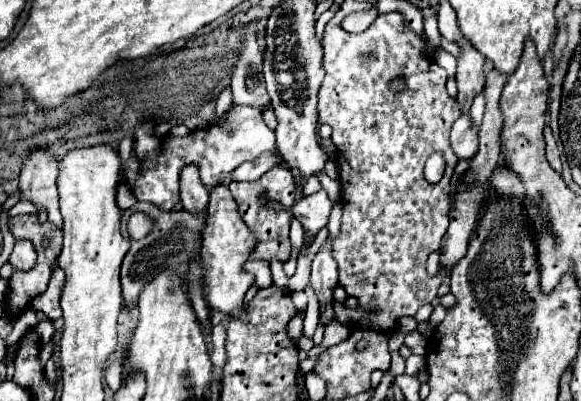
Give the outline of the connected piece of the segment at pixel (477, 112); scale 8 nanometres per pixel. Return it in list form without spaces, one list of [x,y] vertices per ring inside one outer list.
[[[479,93],[473,101],[473,107],[471,107],[471,117],[473,117],[473,123],[475,125],[481,125],[481,119],[483,119],[483,111],[485,111],[485,95]]]

